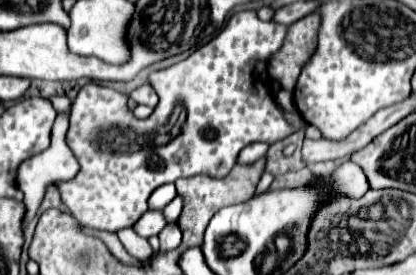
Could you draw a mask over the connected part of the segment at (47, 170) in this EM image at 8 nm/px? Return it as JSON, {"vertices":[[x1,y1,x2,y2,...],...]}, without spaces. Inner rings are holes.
{"vertices":[[69,111,57,115,55,125,53,125,53,135,51,135,51,147,45,149,43,153,39,153,39,155,33,155,31,159,27,159,27,161,23,161,23,163,19,165,17,185,19,185,19,189,21,189,23,195,25,195,25,199,23,199,23,203,25,203,25,207,27,207,25,221,31,221,31,219,35,217,35,213,37,213,37,209,39,209,39,203,41,203,41,199,43,199,43,195,45,195,45,187,53,185,55,181,63,181,63,179,69,181,69,179,73,179,73,177,77,175,77,171,79,171,79,163,75,161,73,153,69,151,69,147,67,147,67,143,65,143,67,127,69,127]]}

